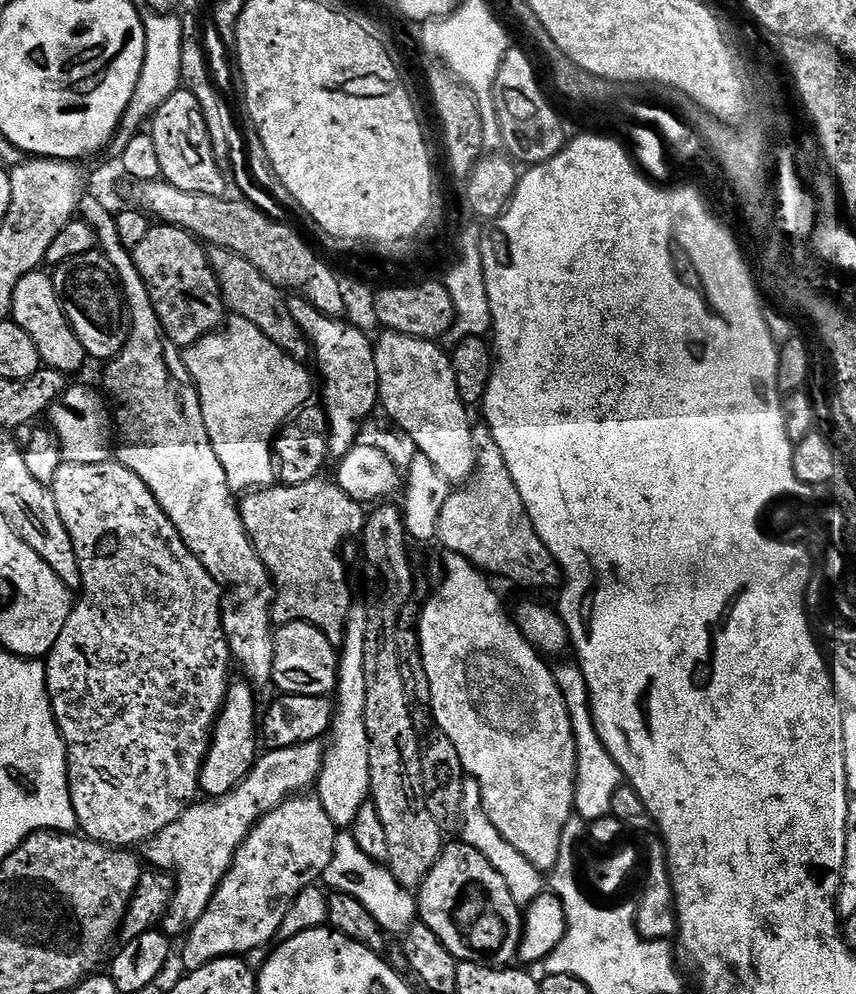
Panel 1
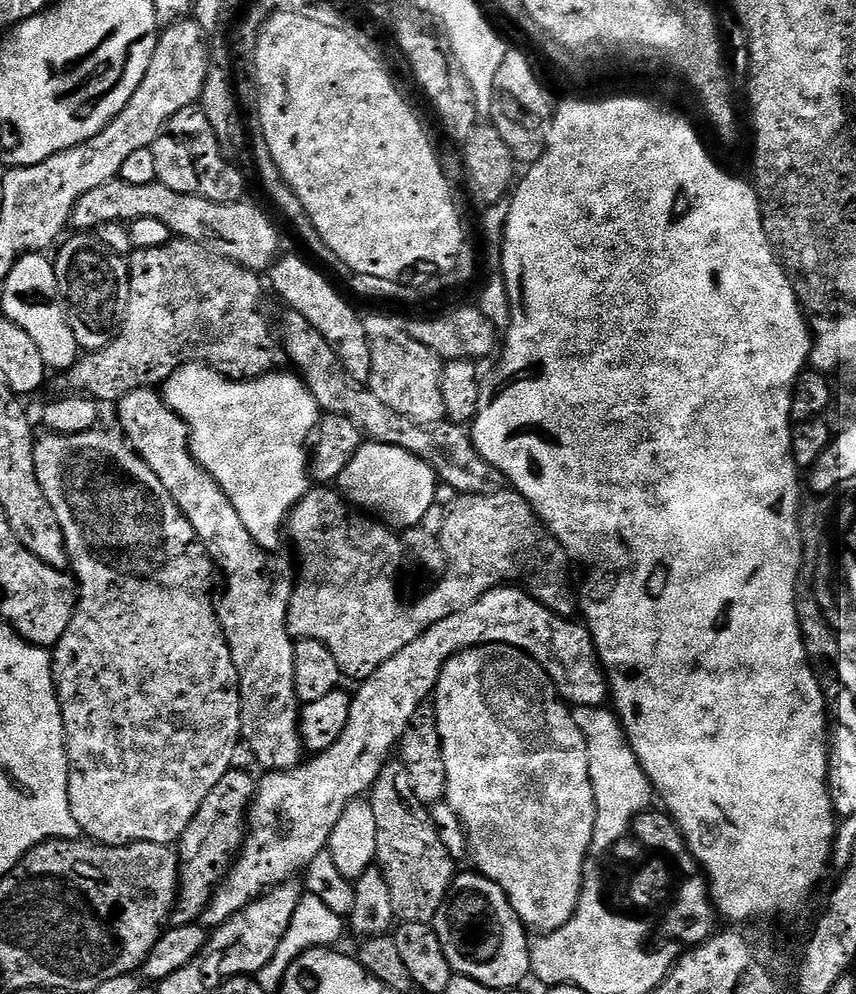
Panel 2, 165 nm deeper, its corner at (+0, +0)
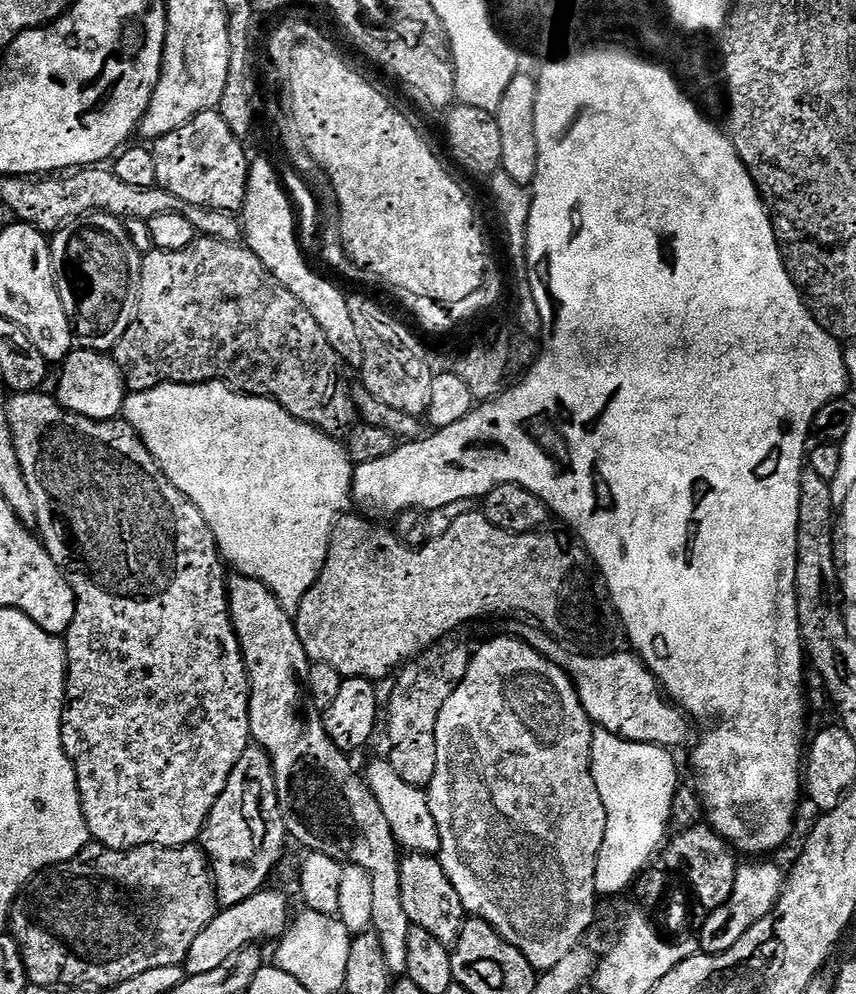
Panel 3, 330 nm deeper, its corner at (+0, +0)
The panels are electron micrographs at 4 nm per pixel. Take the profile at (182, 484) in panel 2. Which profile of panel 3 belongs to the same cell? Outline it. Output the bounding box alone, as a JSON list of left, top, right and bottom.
[227,574,411,978]

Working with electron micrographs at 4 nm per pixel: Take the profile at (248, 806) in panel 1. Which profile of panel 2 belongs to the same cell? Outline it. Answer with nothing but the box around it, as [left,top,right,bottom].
[198,586,610,930]

